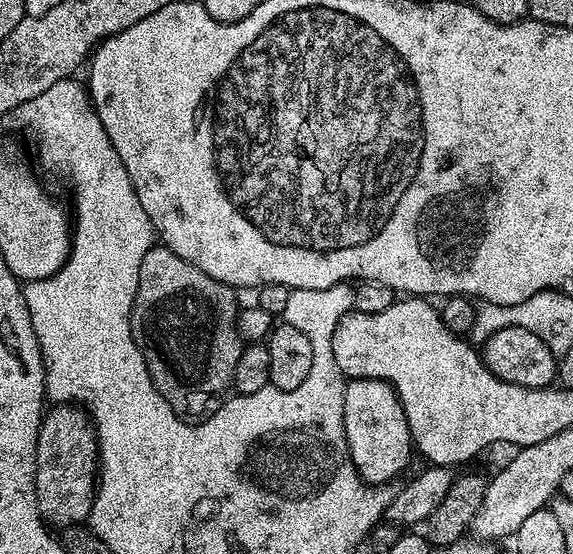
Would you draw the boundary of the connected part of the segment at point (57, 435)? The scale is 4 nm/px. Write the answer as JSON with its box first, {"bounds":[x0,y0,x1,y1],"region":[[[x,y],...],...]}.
{"bounds":[35,405,99,529],"region":[[[57,405],[52,409],[54,411],[50,415],[48,412],[42,418],[41,431],[37,435],[37,472],[35,473],[37,507],[46,524],[52,525],[54,528],[65,529],[89,518],[89,508],[95,494],[95,476],[99,471],[99,448],[94,424],[80,406]]]}

